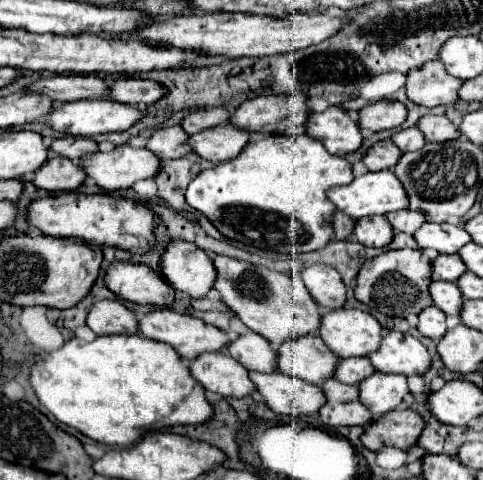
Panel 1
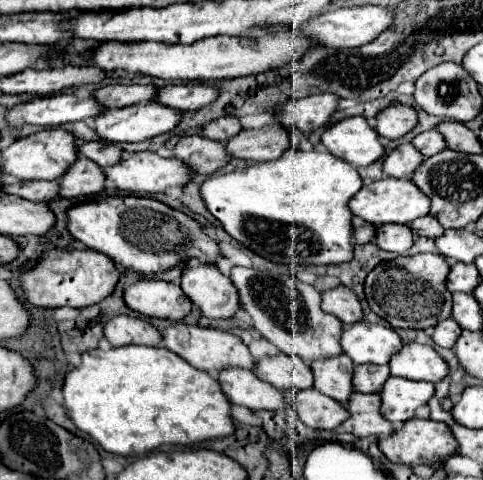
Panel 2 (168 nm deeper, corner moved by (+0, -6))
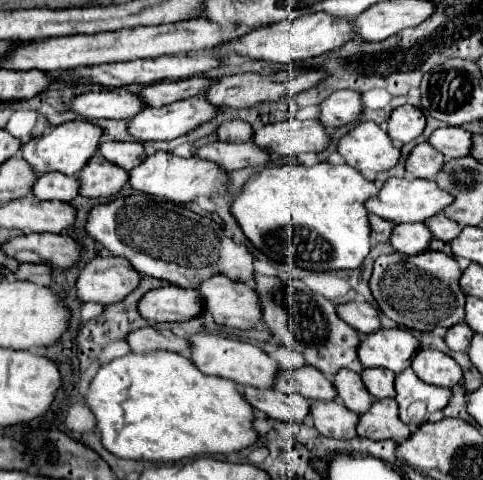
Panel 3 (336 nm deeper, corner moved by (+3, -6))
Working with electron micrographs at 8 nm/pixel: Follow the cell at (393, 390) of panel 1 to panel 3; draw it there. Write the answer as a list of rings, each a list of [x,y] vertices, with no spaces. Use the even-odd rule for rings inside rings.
[[[406,368],[396,376],[394,388],[400,420],[408,424],[410,430],[422,426],[434,410],[442,410],[450,398],[450,388],[436,388],[432,384],[422,382],[412,372],[412,368]]]

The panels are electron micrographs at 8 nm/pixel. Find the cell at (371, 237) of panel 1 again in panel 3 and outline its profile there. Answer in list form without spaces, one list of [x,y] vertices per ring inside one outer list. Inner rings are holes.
[[[396,224],[390,236],[392,248],[402,254],[418,254],[428,250],[432,236],[424,224]]]

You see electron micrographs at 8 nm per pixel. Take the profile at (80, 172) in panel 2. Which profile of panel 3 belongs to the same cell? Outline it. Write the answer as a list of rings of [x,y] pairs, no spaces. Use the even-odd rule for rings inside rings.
[[[94,154],[78,174],[80,196],[100,198],[114,196],[128,182],[128,172],[116,164],[108,164],[100,154]]]

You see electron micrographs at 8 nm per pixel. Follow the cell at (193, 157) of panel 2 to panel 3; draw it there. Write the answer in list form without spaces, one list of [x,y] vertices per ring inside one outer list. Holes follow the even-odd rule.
[[[216,140],[216,142],[196,148],[194,156],[216,162],[224,172],[240,170],[246,166],[264,166],[270,160],[268,152],[264,154],[262,148],[256,148],[256,144],[252,144],[250,140],[242,144],[230,144],[230,142]]]

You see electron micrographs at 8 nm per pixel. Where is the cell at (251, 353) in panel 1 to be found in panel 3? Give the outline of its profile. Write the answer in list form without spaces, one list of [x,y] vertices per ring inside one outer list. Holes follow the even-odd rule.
[[[304,364],[296,370],[280,370],[278,390],[288,394],[302,394],[308,400],[334,400],[336,390],[332,382],[314,366]]]

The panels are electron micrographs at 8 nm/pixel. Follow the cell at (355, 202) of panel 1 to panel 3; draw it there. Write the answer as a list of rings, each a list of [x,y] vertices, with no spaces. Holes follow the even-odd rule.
[[[388,178],[384,182],[382,190],[374,198],[368,198],[364,202],[364,206],[370,214],[376,214],[376,216],[380,216],[388,222],[394,222],[394,224],[402,224],[402,222],[424,222],[426,218],[444,210],[444,206],[448,202],[452,202],[452,196],[448,196],[448,192],[436,188],[436,182],[432,182],[432,180]]]

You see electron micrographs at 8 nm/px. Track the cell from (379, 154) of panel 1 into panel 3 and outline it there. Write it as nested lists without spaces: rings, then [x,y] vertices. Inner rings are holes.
[[[426,142],[412,148],[412,152],[404,164],[404,168],[410,176],[424,178],[424,180],[432,180],[432,176],[436,176],[436,172],[440,172],[442,166],[444,166],[444,156],[440,156],[440,152],[436,152]]]

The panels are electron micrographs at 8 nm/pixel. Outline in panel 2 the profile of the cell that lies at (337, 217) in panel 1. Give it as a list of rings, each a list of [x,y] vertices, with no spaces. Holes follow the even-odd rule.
[[[359,216],[353,218],[353,228],[355,228],[355,244],[367,244],[371,240],[375,240],[375,232],[377,226],[367,224],[365,220],[361,220]]]

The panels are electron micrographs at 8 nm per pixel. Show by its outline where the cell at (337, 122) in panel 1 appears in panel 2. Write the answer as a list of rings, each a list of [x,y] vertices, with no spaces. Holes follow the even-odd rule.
[[[361,116],[345,118],[327,128],[321,142],[333,156],[349,162],[353,168],[369,166],[385,154],[379,134]]]

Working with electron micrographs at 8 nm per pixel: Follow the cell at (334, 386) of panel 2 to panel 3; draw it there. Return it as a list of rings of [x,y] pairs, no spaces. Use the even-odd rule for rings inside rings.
[[[338,370],[338,374],[332,380],[338,400],[352,412],[360,414],[366,412],[368,404],[372,404],[372,396],[368,394],[368,390],[364,388],[360,374],[352,372],[352,370]]]

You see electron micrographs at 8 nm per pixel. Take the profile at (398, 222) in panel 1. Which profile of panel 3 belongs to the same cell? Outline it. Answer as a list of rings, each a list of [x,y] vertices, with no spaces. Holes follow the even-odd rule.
[[[436,214],[436,216],[428,218],[424,224],[430,228],[430,232],[432,232],[434,238],[444,240],[444,242],[450,242],[460,232],[460,226],[456,222],[452,222],[452,220],[448,220],[442,214]]]

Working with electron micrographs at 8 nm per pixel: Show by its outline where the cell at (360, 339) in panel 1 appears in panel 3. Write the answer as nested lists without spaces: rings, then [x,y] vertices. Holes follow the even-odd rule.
[[[380,328],[366,334],[358,344],[358,358],[364,368],[388,368],[394,374],[410,366],[418,340],[400,328]]]

